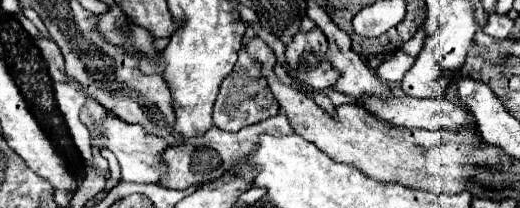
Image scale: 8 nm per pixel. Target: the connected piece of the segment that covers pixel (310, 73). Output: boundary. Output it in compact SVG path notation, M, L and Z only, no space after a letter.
M313 28L307 34L295 34L293 42L287 44L285 50L285 62L289 68L287 74L313 90L333 86L333 82L337 82L339 70L333 70L325 52L327 38L319 28Z

